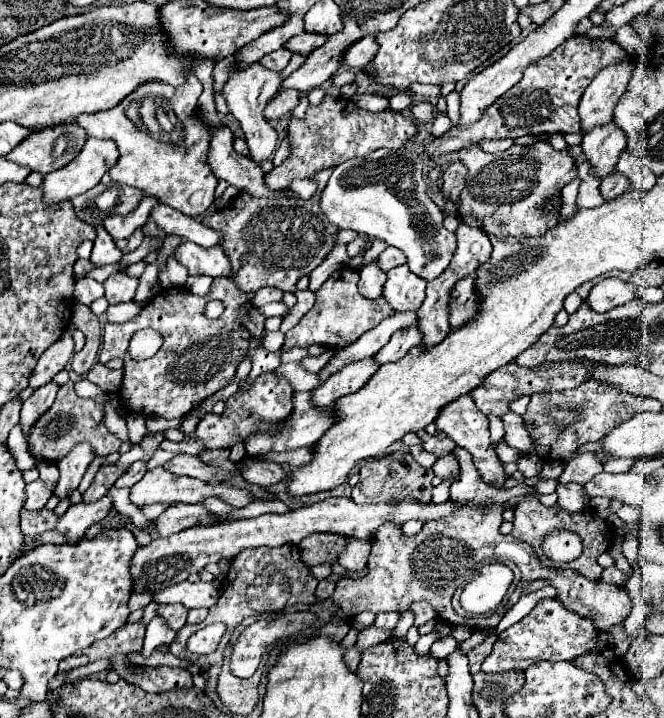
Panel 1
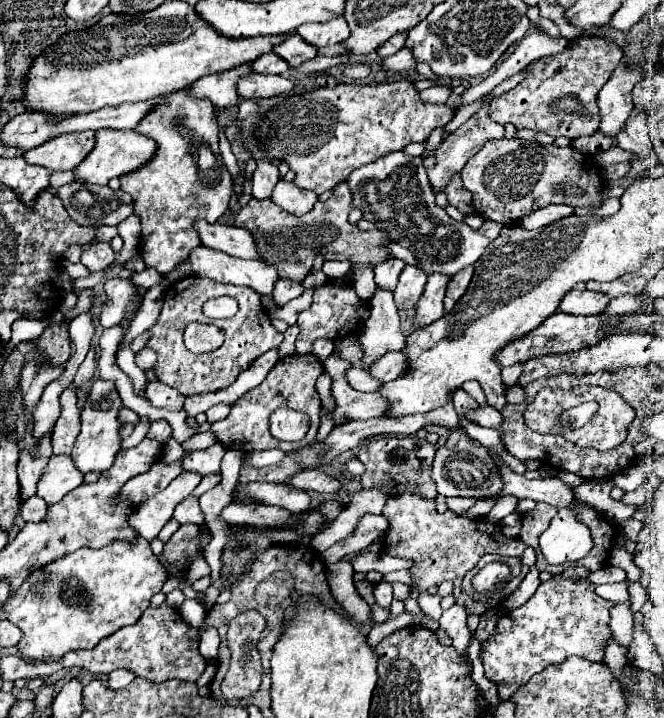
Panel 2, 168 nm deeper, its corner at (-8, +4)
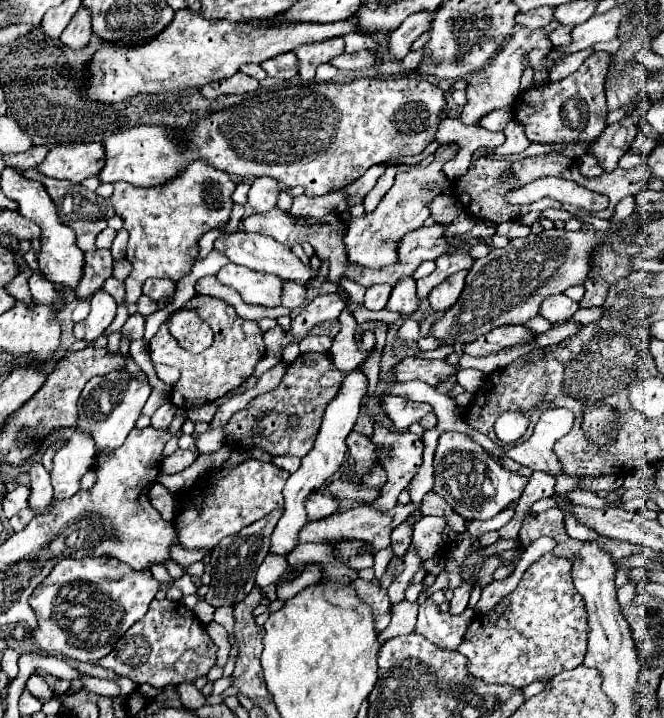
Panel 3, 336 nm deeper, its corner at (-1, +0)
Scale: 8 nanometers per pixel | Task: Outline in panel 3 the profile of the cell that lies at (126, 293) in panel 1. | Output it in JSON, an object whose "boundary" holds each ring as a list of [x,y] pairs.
{"boundary":[[[105,290],[95,292],[93,298],[91,298],[89,316],[85,320],[77,322],[75,328],[73,328],[75,338],[87,340],[87,342],[97,340],[107,330],[107,326],[113,322],[115,310],[117,310],[117,302]]]}

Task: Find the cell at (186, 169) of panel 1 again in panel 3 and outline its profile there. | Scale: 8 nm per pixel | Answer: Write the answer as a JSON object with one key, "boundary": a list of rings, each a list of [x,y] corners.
{"boundary":[[[191,162],[183,174],[179,174],[177,178],[173,178],[171,182],[163,184],[163,186],[153,186],[153,188],[135,188],[123,182],[113,184],[115,192],[113,192],[113,206],[115,212],[123,218],[125,222],[125,230],[129,232],[129,242],[127,242],[127,254],[125,258],[131,262],[133,270],[127,276],[125,284],[127,284],[127,296],[125,300],[129,302],[137,302],[137,298],[141,296],[141,288],[143,282],[147,278],[169,278],[173,282],[181,280],[185,274],[191,272],[197,256],[199,256],[199,238],[213,230],[213,228],[221,228],[229,222],[229,214],[233,208],[233,192],[235,192],[235,182],[231,180],[229,174],[219,172],[215,168],[211,168],[205,162]]]}

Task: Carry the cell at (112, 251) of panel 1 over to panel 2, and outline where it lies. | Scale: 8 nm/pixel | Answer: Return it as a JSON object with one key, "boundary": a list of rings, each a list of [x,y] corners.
{"boundary":[[[96,242],[92,244],[92,248],[88,252],[82,254],[82,260],[80,260],[90,272],[96,272],[96,270],[104,270],[108,266],[112,266],[114,262],[114,252],[110,248],[108,242]]]}

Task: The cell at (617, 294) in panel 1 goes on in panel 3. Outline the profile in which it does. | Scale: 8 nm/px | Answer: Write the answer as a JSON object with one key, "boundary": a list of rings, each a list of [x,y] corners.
{"boundary":[[[565,294],[559,296],[549,296],[547,300],[541,302],[539,306],[539,314],[549,320],[551,324],[565,324],[569,322],[569,318],[579,310],[579,304],[573,302],[571,298],[567,298]]]}

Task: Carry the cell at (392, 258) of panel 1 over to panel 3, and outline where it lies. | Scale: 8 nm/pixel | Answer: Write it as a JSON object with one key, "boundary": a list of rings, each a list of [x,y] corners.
{"boundary":[[[385,284],[371,286],[371,288],[367,288],[363,306],[367,310],[383,310],[385,304],[387,304],[387,300],[389,300],[389,294],[391,294],[391,286],[385,286]]]}

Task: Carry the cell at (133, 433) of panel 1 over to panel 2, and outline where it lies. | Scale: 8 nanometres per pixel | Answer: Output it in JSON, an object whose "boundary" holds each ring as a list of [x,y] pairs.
{"boundary":[[[154,420],[154,422],[150,422],[146,438],[152,438],[152,440],[160,442],[162,446],[166,446],[168,440],[172,438],[172,426],[166,420]]]}

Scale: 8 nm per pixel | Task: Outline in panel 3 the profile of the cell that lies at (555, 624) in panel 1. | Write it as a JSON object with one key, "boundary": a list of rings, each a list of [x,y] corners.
{"boundary":[[[549,552],[525,570],[517,588],[493,610],[477,614],[457,652],[467,656],[467,670],[486,684],[511,684],[523,688],[531,682],[551,680],[555,674],[577,668],[587,652],[587,630],[587,610],[583,610],[583,596],[571,582],[571,562]]]}

